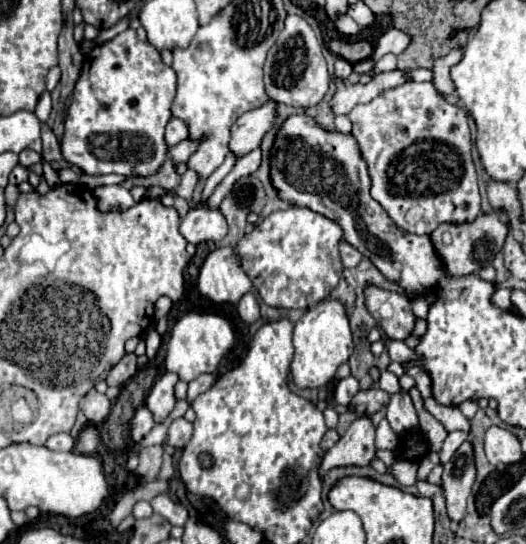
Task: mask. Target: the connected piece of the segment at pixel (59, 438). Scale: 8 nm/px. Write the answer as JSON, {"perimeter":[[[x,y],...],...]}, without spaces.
{"perimeter":[[[59,433],[59,435],[49,437],[45,445],[53,451],[71,451],[75,447],[75,439],[69,433]]]}

